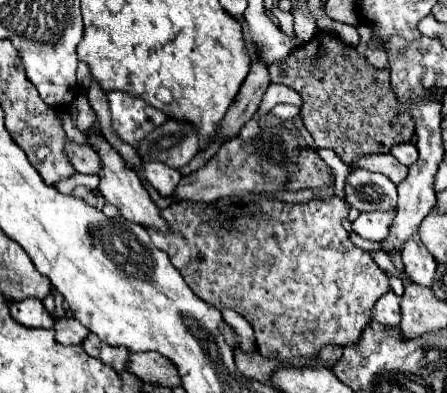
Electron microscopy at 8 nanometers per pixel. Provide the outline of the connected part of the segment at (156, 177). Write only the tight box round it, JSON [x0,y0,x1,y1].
[137,162,181,196]

